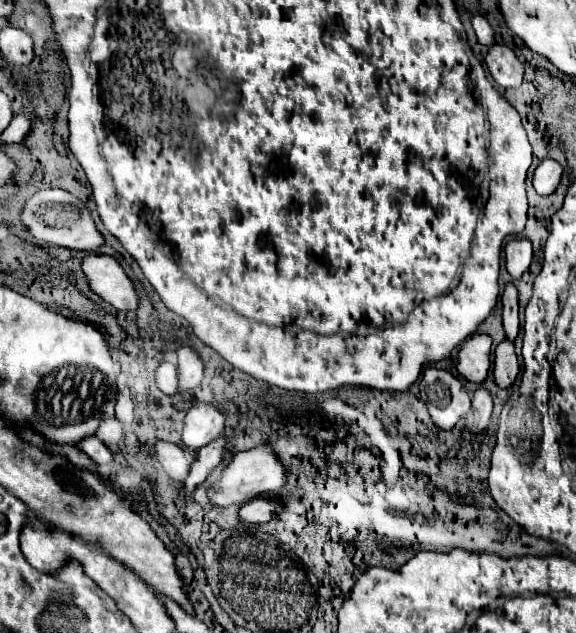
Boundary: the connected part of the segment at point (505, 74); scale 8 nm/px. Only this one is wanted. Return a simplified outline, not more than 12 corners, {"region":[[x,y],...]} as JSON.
{"region":[[494,44],[486,54],[502,88],[522,84],[524,66],[512,48]]}

